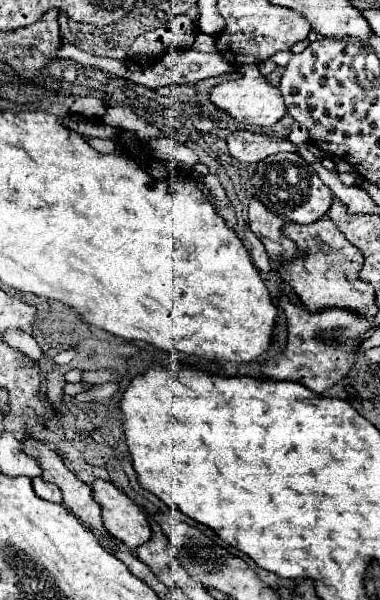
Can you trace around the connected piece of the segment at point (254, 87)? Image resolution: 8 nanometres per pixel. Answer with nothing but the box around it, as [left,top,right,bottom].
[209,65,285,127]

